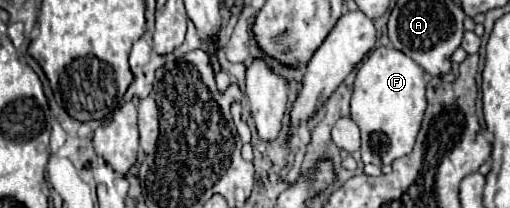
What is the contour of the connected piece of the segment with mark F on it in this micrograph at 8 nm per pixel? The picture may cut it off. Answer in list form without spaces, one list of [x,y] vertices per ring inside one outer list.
[[[376,47],[358,69],[350,109],[350,117],[358,123],[362,133],[362,161],[378,167],[390,165],[392,161],[408,155],[416,143],[426,111],[424,69],[398,49]]]

